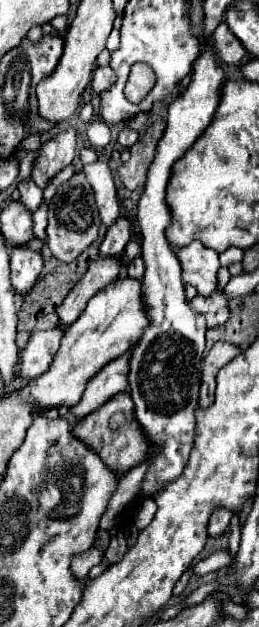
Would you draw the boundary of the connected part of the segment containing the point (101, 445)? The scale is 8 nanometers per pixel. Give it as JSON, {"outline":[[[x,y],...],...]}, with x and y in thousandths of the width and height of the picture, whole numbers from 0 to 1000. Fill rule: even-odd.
{"outline":[[[494,627],[440,630],[386,652],[371,652],[363,659],[347,659],[317,671],[301,671],[278,691],[332,713],[347,713],[347,719],[363,719],[402,735],[402,742],[417,748],[432,748],[456,758],[502,751],[510,745],[541,742],[564,732],[571,707],[564,707],[564,697],[556,697],[525,665],[517,665],[517,643],[510,643]]]}

